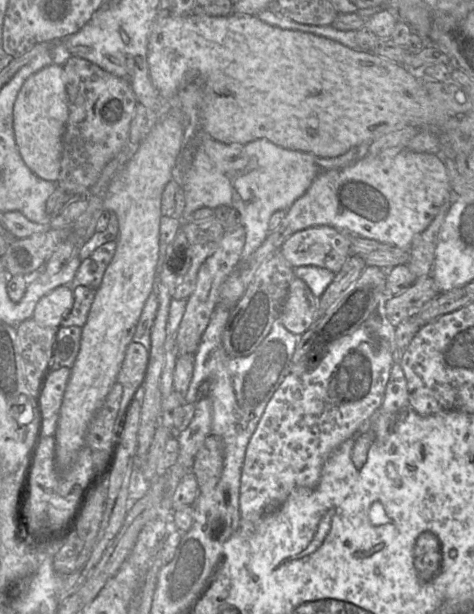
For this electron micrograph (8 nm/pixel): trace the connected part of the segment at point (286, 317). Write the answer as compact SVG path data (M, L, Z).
M295 276L280 315L280 322L299 338L315 323L319 299L302 279Z

